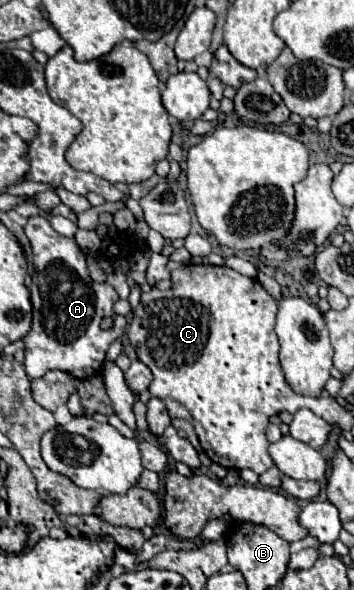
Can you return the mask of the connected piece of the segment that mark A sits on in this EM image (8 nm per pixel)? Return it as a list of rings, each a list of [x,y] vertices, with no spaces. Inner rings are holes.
[[[44,216],[28,218],[24,228],[32,252],[34,252],[34,274],[32,274],[32,328],[24,338],[24,368],[30,378],[40,378],[48,370],[62,370],[76,378],[88,378],[102,370],[106,350],[110,344],[124,336],[126,318],[114,314],[114,302],[118,300],[116,290],[110,284],[98,284],[88,274],[86,256],[74,238],[58,234]],[[104,316],[114,318],[110,330],[102,330],[100,322]]]

